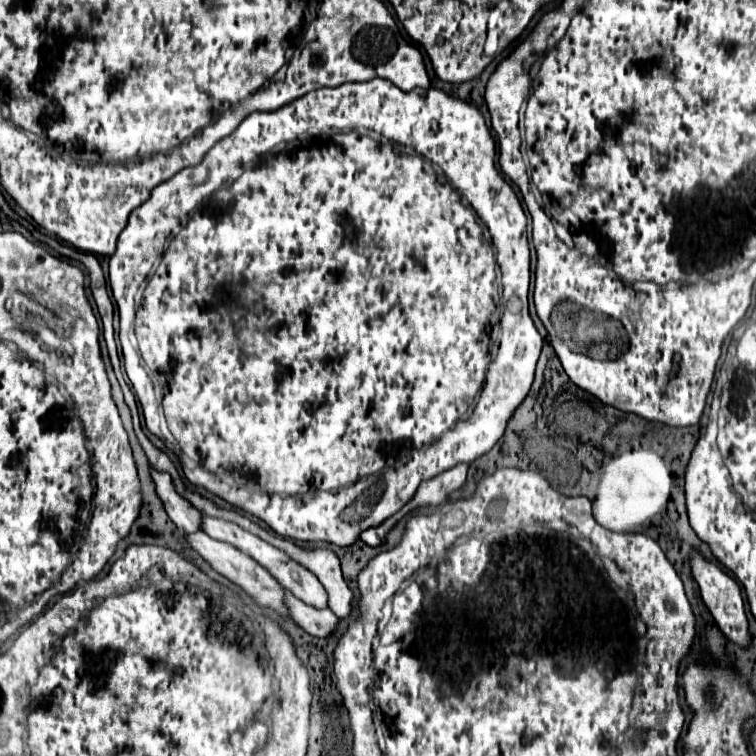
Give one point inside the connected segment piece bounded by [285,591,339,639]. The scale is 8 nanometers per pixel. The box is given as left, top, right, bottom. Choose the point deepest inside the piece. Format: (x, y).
(322, 624)

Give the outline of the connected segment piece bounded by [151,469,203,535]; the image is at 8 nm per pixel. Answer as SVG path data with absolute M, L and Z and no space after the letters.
M151 469L151 475L157 485L157 493L165 505L165 511L167 511L169 519L177 525L177 529L181 529L187 535L201 531L203 529L201 513L197 509L193 509L189 505L189 501L179 497L179 493L175 491L175 487L171 483L171 477L167 477L167 473L155 473L155 469Z

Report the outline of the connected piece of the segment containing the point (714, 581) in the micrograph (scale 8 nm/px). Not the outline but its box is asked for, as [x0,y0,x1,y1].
[691,551,751,647]

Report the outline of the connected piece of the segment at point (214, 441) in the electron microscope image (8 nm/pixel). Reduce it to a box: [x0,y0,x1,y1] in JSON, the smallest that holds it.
[109,79,543,547]

